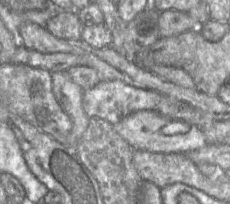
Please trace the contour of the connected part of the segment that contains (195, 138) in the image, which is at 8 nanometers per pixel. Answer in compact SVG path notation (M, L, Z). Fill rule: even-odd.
M140 110L131 113L114 124L113 127L135 150L140 151L186 154L208 144L201 128L150 110Z

